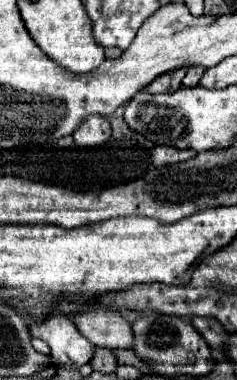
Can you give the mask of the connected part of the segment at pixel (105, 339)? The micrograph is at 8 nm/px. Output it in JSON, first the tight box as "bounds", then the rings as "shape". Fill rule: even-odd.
{"bounds":[72,309,132,349],"shape":[[[102,309],[76,313],[72,321],[78,325],[80,333],[96,347],[106,349],[132,349],[132,329],[130,323],[114,309]]]}

